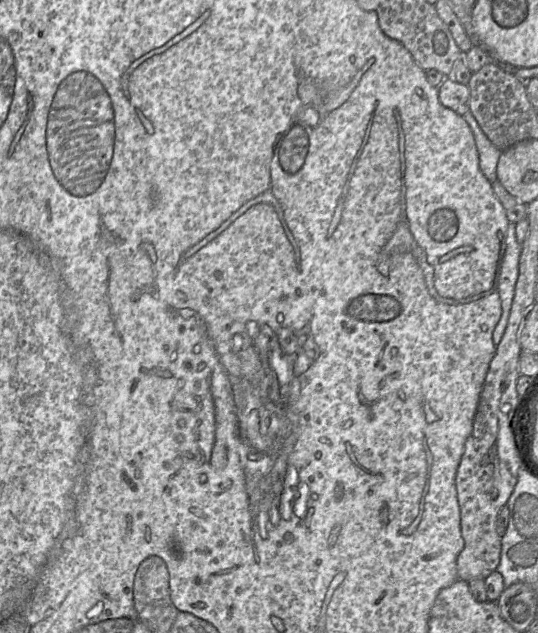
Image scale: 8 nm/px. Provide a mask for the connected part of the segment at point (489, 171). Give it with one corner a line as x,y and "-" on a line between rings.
470,110
461,116
472,130
478,151
480,170
490,182
497,180
496,168
501,150
488,139

